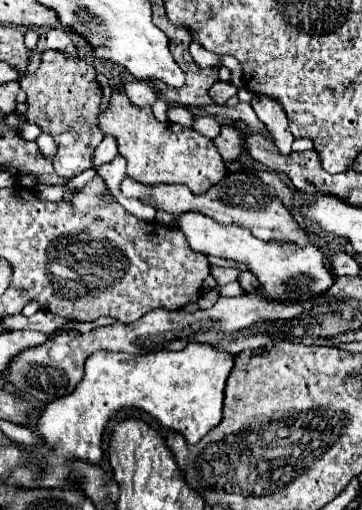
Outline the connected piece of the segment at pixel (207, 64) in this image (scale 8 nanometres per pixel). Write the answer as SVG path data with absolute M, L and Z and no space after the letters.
M192 42L189 47L190 54L197 62L197 66L201 68L211 68L211 66L219 66L219 56L217 54L211 54L203 46L197 42Z

